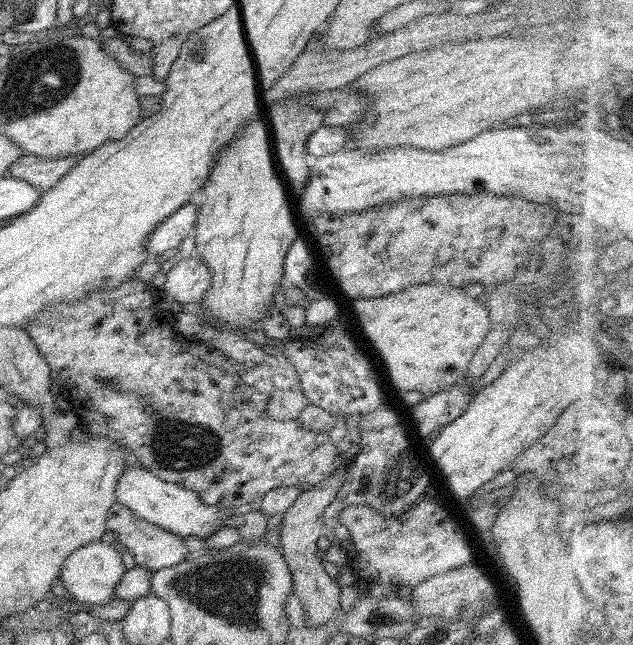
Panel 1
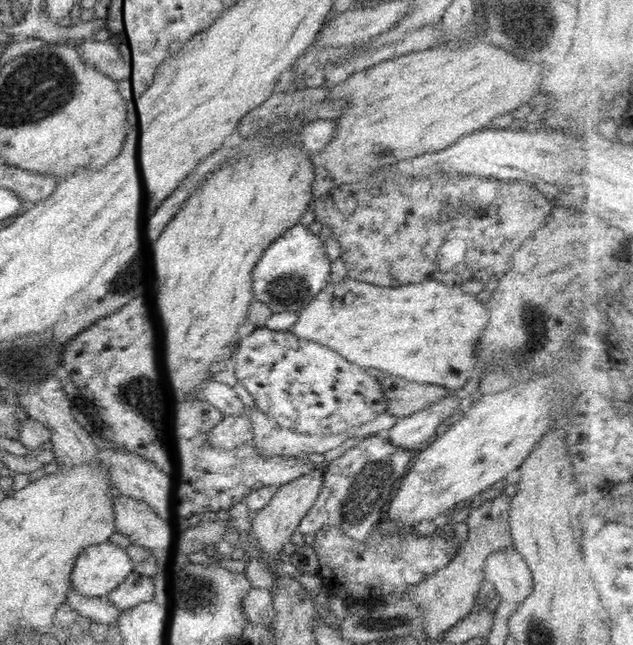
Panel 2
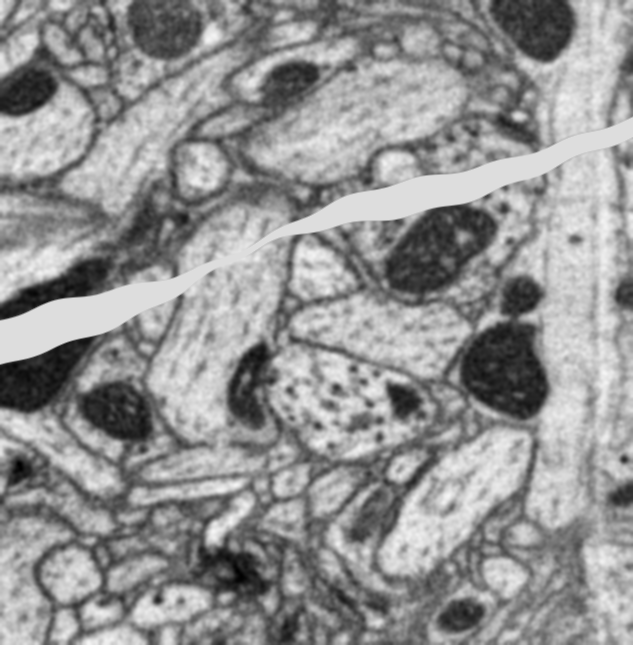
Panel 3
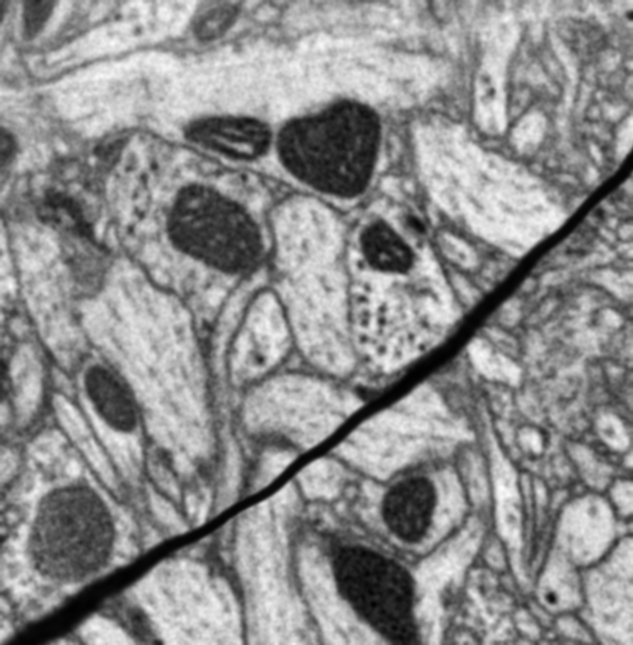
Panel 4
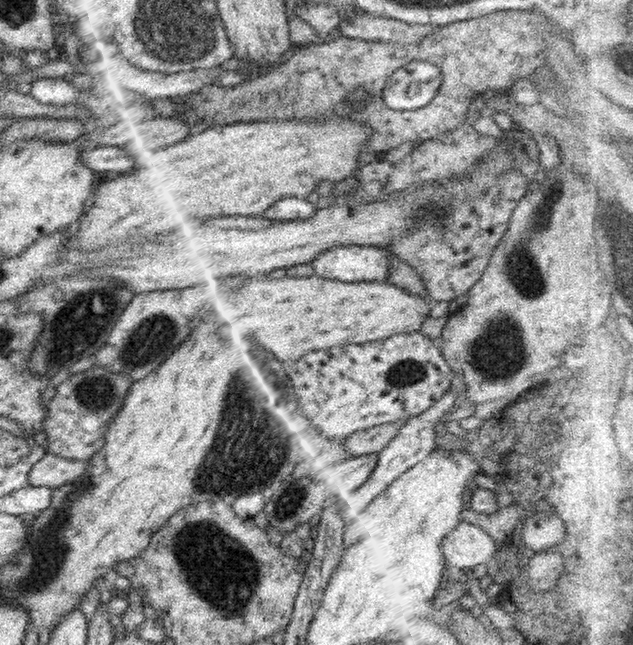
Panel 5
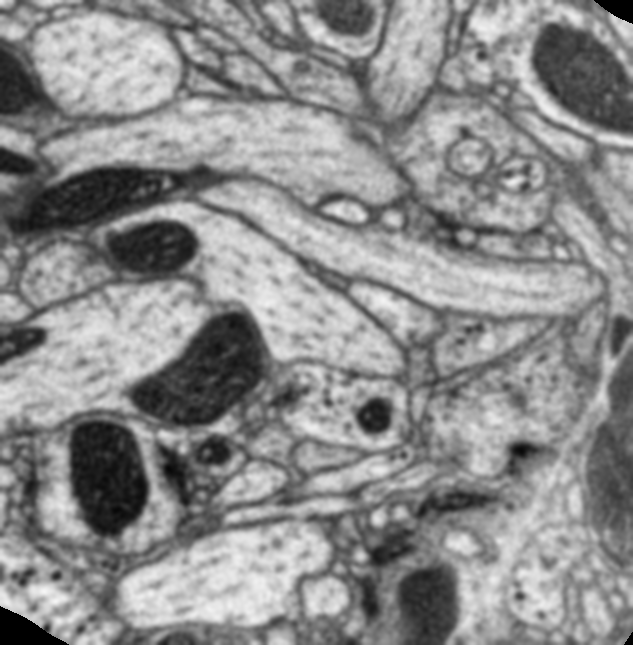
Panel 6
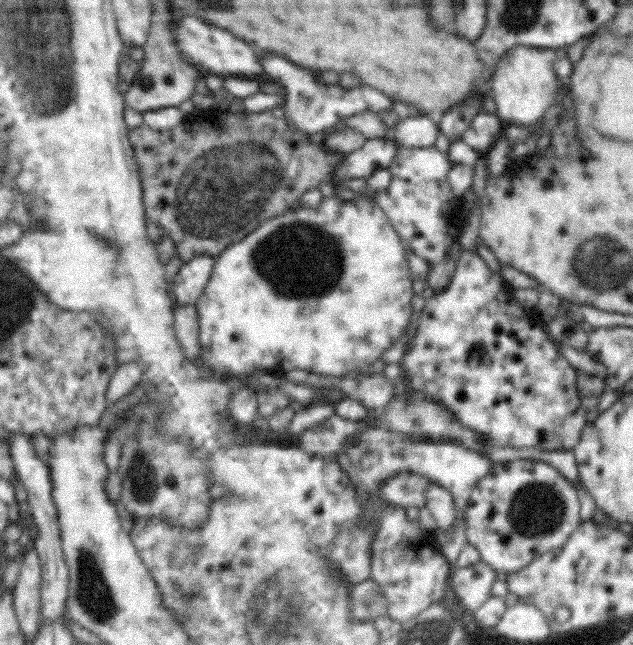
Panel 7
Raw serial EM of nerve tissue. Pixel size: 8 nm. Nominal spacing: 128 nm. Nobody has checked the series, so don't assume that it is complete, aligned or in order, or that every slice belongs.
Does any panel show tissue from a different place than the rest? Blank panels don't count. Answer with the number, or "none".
7

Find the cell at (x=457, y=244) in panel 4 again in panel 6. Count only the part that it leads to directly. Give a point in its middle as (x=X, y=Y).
(x=257, y=481)

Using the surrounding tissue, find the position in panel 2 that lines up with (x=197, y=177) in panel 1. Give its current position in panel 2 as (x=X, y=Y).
(x=165, y=185)

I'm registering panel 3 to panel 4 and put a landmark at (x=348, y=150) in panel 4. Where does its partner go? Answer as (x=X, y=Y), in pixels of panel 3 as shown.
(x=499, y=385)

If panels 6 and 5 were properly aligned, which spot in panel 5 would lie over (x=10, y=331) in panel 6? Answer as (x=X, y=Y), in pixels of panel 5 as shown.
(x=60, y=492)

